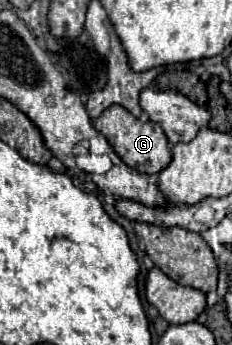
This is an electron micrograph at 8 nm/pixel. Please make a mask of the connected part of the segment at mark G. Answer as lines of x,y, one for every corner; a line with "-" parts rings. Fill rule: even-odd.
112,105
112,107
104,109
102,115
94,121
94,129
106,137
106,141
114,147
114,151
126,165
130,165
132,169
136,169
140,173
158,175
160,171
164,171
168,167
168,163
172,159
168,139
166,139
162,127
152,121
136,119
132,113
128,113
120,105

